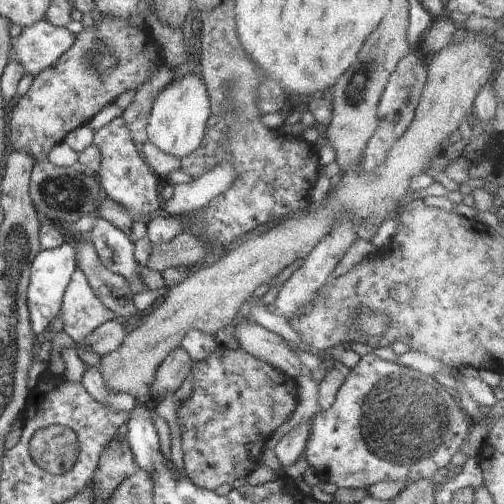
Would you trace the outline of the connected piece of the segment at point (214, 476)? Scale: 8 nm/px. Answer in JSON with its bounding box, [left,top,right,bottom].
[178,346,296,491]

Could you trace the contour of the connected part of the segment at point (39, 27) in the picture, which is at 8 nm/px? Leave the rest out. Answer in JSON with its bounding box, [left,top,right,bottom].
[11,20,75,77]

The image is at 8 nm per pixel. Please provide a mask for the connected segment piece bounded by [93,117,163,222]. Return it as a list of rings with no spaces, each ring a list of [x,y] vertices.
[[[122,117],[100,128],[93,136],[93,146],[101,155],[101,166],[95,175],[103,196],[124,207],[132,215],[133,222],[143,217],[147,219],[149,214],[162,208],[157,176],[142,156],[140,147],[131,140]]]

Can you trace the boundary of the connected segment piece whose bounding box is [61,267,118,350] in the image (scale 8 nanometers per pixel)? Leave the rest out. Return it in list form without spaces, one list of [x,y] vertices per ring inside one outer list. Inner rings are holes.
[[[77,267],[72,274],[70,283],[63,295],[61,313],[62,320],[64,321],[63,331],[66,332],[66,334],[68,334],[77,345],[76,350],[78,349],[78,345],[84,343],[86,338],[89,338],[90,334],[95,329],[98,329],[107,321],[112,321],[118,317],[112,310],[106,309],[106,306],[102,305],[101,300],[94,295],[84,272],[79,267]]]

